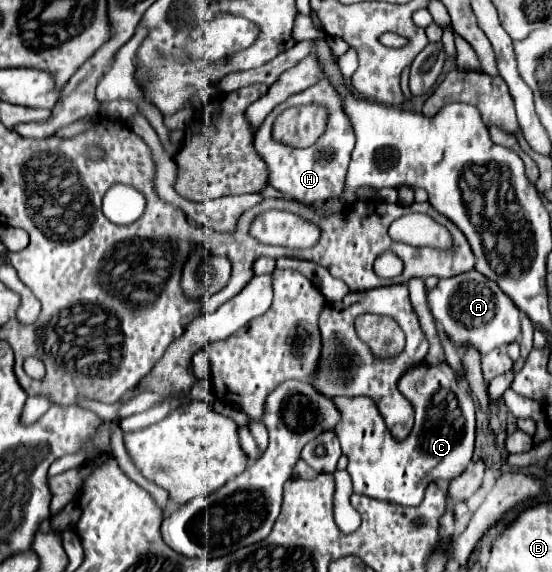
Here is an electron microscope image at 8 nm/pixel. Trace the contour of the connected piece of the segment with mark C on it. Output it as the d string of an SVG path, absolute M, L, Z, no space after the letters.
M440 363L434 367L416 365L414 369L410 369L408 373L402 375L398 389L416 407L416 425L406 441L396 441L390 435L390 431L376 407L376 401L368 399L368 397L336 397L334 403L342 413L342 421L336 425L334 431L340 439L342 453L348 455L348 459L350 459L348 473L354 483L354 493L368 495L368 497L374 497L380 501L398 503L398 505L420 505L420 501L424 497L424 489L430 481L440 481L440 479L450 481L456 475L460 475L466 469L466 465L472 461L474 433L476 433L474 401L472 401L472 395L468 393L468 389L462 387L454 379L454 373L450 371L450 367L446 363Z

